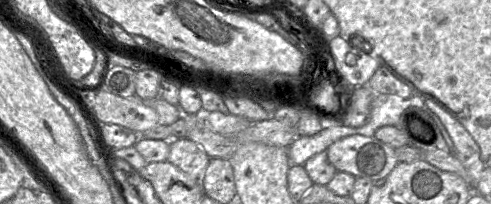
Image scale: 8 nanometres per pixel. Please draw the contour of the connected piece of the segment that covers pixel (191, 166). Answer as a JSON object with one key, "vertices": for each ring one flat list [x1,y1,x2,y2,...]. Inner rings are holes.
{"vertices":[[188,138,169,141,167,161,195,179,202,181,209,163,208,155]]}

